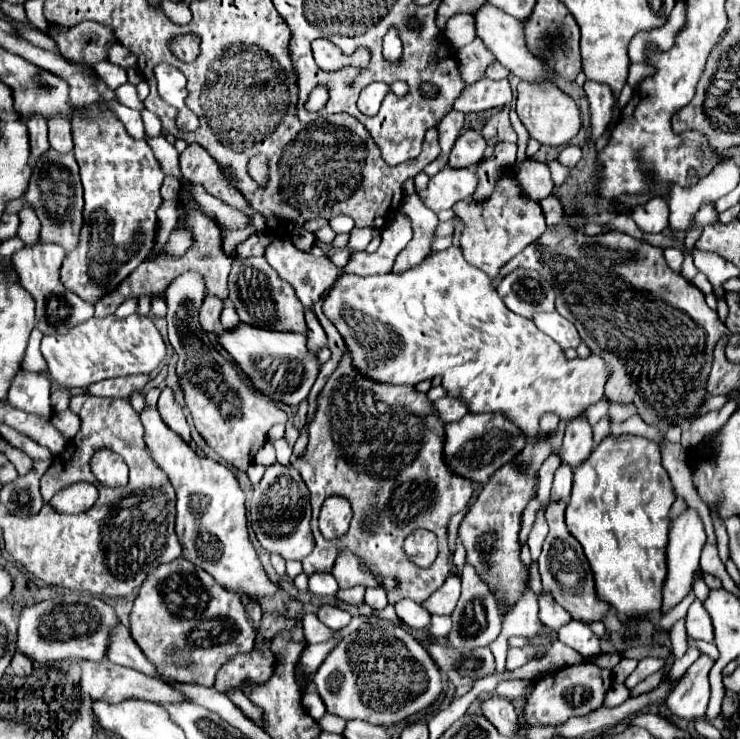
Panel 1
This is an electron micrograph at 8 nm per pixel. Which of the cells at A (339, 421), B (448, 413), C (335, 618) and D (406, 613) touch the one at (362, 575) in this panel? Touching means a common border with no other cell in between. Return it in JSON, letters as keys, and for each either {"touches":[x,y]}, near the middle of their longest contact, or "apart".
{"A":{"touches":[357,559]},"B":"apart","C":"apart","D":"apart"}

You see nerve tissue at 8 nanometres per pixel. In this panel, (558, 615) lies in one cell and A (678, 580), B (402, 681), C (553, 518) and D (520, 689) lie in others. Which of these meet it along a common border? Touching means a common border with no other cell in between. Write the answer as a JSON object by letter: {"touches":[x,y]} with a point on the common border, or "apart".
{"A":"apart","B":"apart","C":{"touches":[558,603]},"D":"apart"}

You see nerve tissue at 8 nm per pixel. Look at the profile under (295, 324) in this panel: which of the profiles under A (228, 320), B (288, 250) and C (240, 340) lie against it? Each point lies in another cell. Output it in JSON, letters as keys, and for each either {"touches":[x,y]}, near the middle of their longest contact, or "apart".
{"A":{"touches":[235,308]},"B":{"touches":[285,281]},"C":{"touches":[271,329]}}

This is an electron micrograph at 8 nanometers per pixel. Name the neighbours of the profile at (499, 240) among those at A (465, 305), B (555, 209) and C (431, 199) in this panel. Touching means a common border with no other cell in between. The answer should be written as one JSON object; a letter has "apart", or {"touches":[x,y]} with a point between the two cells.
{"A":{"touches":[475,266]},"B":{"touches":[543,214]},"C":{"touches":[460,200]}}

